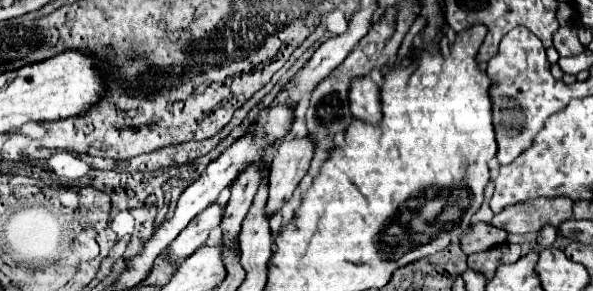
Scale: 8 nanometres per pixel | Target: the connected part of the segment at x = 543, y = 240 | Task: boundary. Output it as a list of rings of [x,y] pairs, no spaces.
[[[545,225],[538,235],[539,244],[546,247],[549,242],[549,247],[551,247],[557,238],[557,230],[551,225]]]

